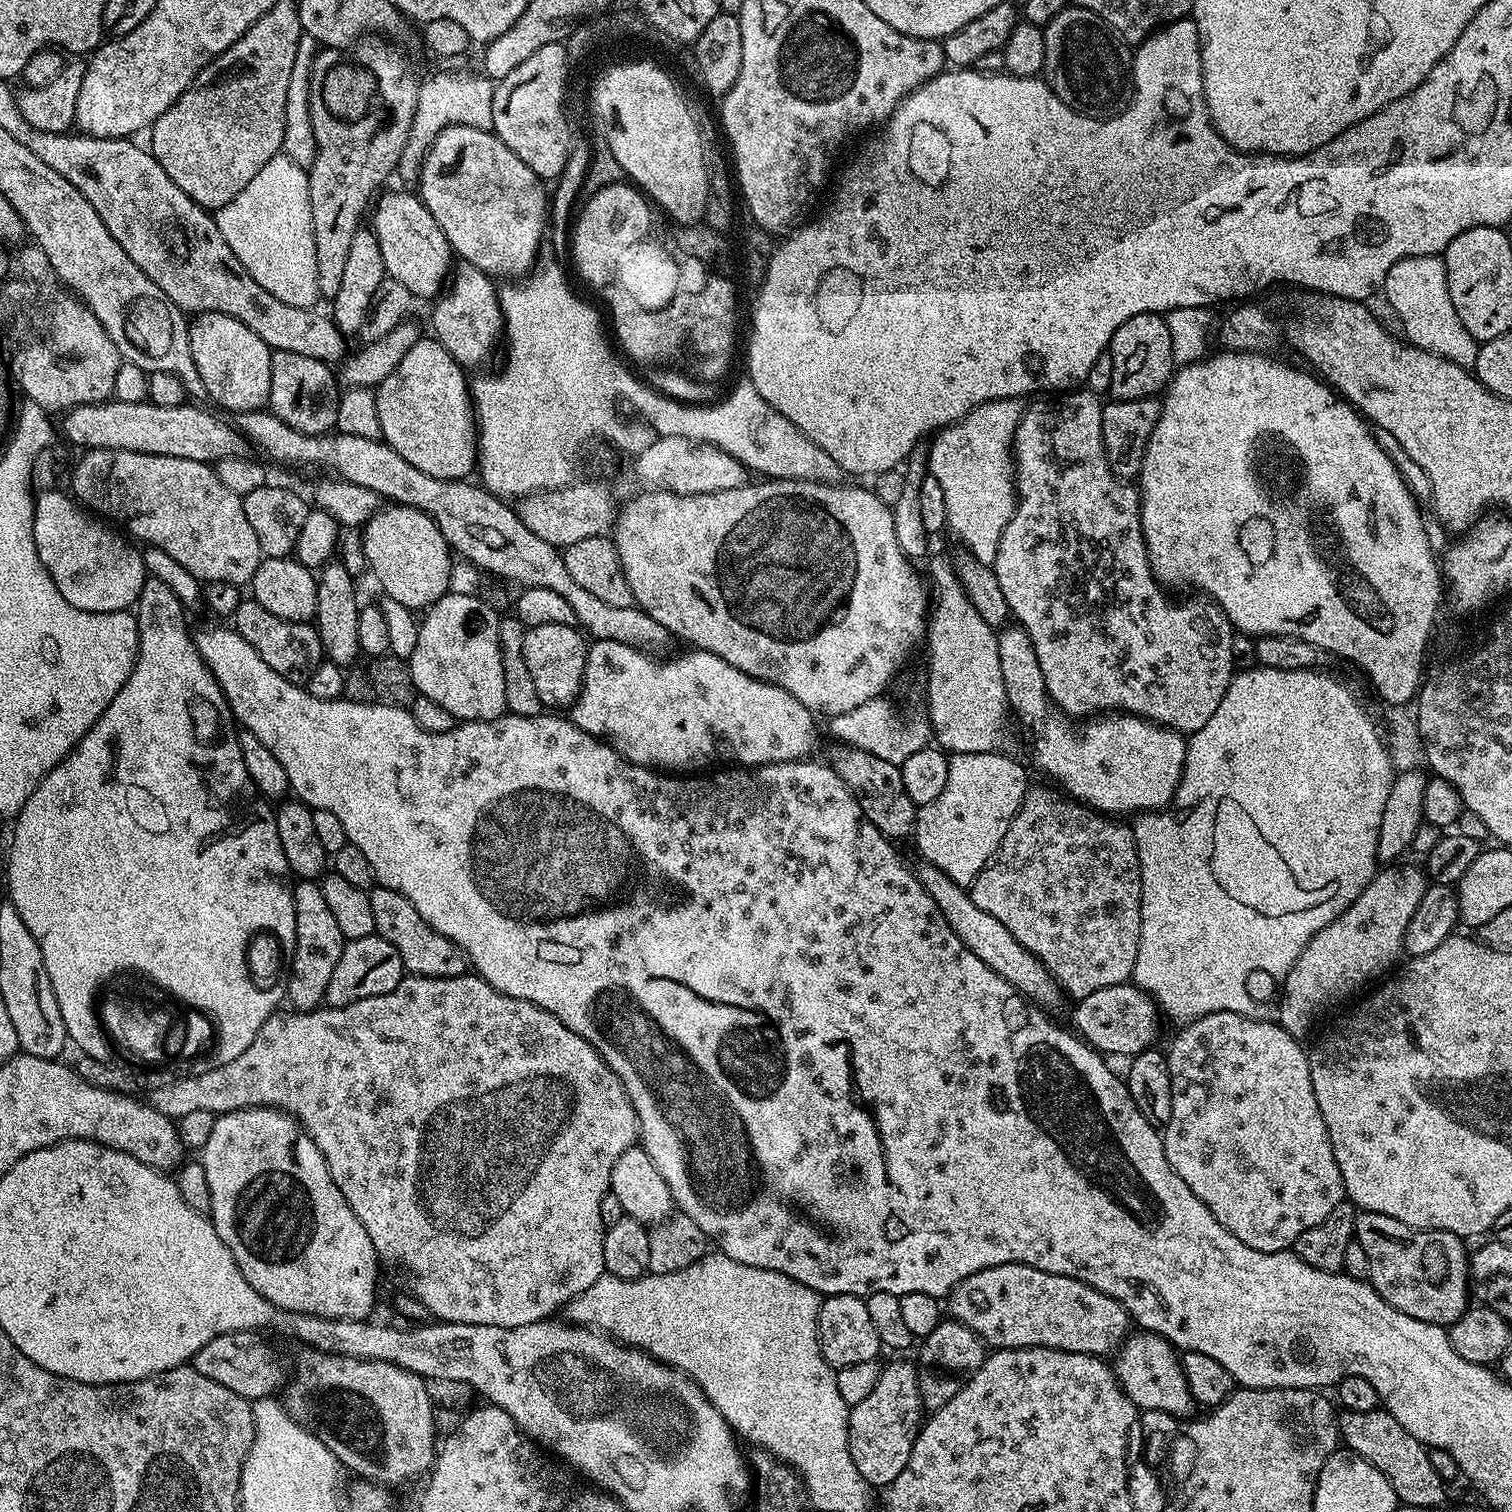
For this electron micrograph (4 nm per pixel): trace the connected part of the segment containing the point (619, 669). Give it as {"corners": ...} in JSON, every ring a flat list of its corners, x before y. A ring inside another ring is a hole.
{"corners":[[613,639,595,640,588,647,586,670,583,674,583,686,579,695,570,708,570,719,582,730,586,730,591,736,597,736,609,743,616,752,626,757,628,761,644,767,657,768,670,772,694,772,716,760,728,760,732,764,740,766,756,767,760,764,781,764,784,761,794,761,808,758,813,755,812,747,816,744,816,720,817,717,810,709,802,705,802,702,794,698,792,694,782,690,776,684,766,683,764,680,754,679,737,667,731,666,725,659,710,654,709,651,700,649,687,649,686,653,666,660,654,657,643,649,626,646,622,642,614,642]]}

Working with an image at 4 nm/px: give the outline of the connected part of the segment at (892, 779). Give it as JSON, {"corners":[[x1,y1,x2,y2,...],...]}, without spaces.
{"corners":[[836,746,830,759,830,767,836,771,838,778,846,782,846,786,856,795,856,801,862,806,866,818,877,828,883,836,888,837,893,842,901,842,913,835,916,830,916,809,918,805,912,801,910,794,906,794,906,786,902,786,902,774,898,764,891,764,883,761,882,758,864,753,862,749,847,746]]}

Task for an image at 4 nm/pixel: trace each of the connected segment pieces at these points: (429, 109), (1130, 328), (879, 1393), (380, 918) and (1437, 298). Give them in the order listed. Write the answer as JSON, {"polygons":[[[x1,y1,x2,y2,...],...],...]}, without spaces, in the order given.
{"polygons":[[[438,72,419,83,418,104,411,123,410,138,396,167,396,176,404,182,417,183,421,163,434,138,452,124,474,126,475,129,490,130,493,124,493,90,495,83,482,74,468,72]],[[1161,313,1134,314,1130,322,1122,322,1122,326,1114,330,1110,351,1114,362,1112,400,1137,400,1147,396,1156,398,1167,389,1174,375,1174,361,1168,321]],[[912,1362,886,1364,881,1369,879,1380,871,1394,849,1409,850,1458,869,1487,886,1488,902,1472,913,1448,920,1414,923,1415,923,1412,916,1364]],[[373,887,368,892,370,907,374,914,375,935,381,936,394,950,398,950,398,958,402,958,405,973,414,976,429,976,430,978,454,978,463,976,469,971,468,957,464,955,457,944,450,942,402,894,389,888]],[[1411,256,1400,260,1386,274,1382,296,1388,299,1404,327,1403,339,1416,348,1446,358,1458,366,1472,370,1476,366,1478,341,1462,326,1462,318,1450,302,1450,290,1446,282,1446,266,1440,256]]]}

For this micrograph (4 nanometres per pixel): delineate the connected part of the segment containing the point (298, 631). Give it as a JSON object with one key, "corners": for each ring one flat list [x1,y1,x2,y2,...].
{"corners":[[251,598,241,599,234,617,234,627,258,654,262,654,262,662,270,666,270,670,278,670,282,678,304,686,310,674,325,659,324,648,320,644,320,635,311,623,299,624,293,620,283,620,265,610,259,602]]}

